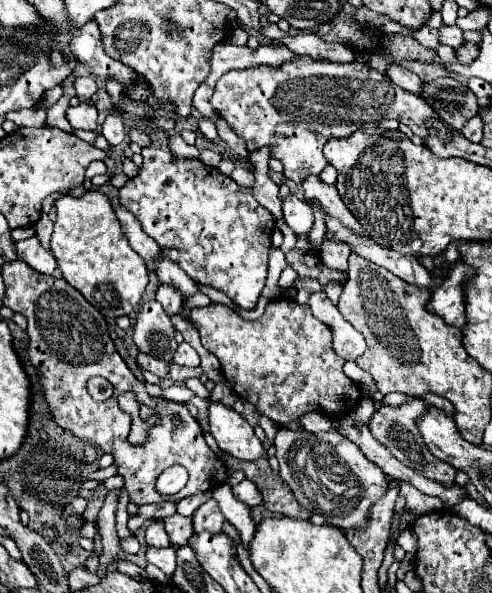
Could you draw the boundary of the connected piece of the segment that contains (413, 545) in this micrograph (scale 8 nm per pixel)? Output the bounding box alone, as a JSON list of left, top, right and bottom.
[397,528,417,552]

